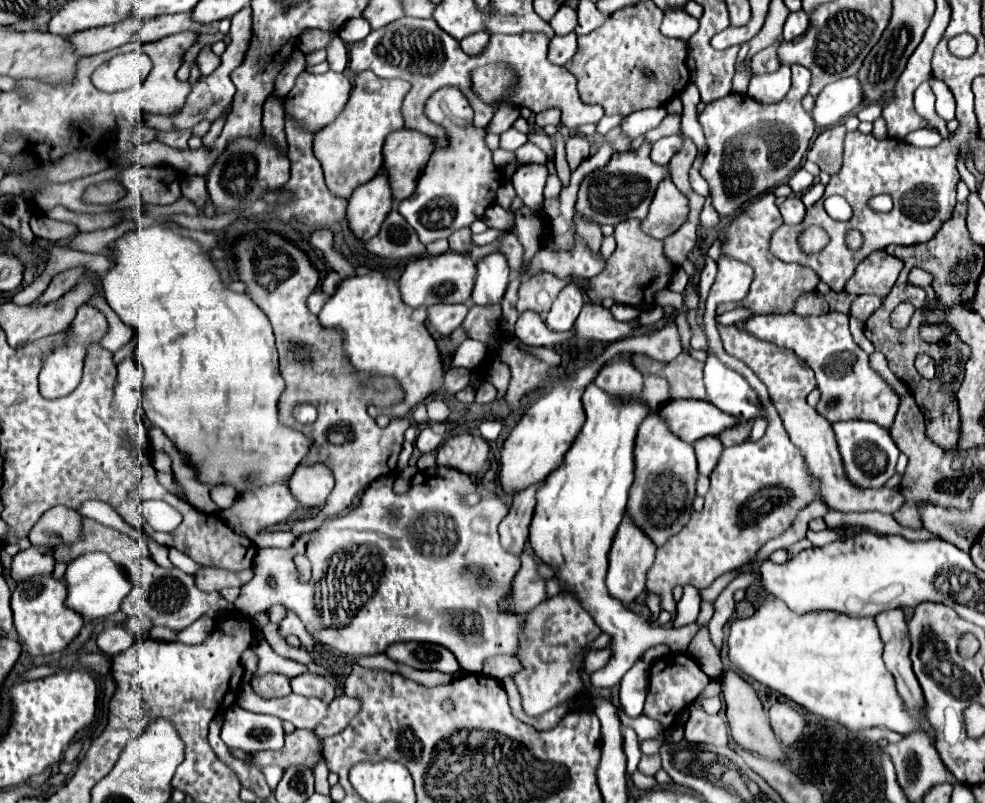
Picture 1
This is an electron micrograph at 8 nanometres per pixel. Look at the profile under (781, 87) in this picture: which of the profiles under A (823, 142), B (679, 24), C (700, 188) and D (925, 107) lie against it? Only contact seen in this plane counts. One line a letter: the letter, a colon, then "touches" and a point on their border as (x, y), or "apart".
A: apart
B: apart
C: apart
D: apart

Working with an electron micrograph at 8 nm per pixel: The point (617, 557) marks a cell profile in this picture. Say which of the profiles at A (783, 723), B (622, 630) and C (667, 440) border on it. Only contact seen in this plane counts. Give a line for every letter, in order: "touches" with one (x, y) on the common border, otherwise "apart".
A: apart
B: touches (608, 565)
C: touches (641, 528)

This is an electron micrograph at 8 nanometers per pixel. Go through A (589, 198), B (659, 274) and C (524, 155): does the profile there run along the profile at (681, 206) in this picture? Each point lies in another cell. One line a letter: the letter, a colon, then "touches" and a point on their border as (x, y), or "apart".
A: touches (653, 197)
B: touches (649, 235)
C: apart

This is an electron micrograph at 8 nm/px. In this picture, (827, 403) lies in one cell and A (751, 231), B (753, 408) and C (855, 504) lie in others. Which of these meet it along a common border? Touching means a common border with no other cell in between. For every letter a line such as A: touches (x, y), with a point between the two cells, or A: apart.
A: touches (773, 313)
B: apart
C: touches (783, 347)

